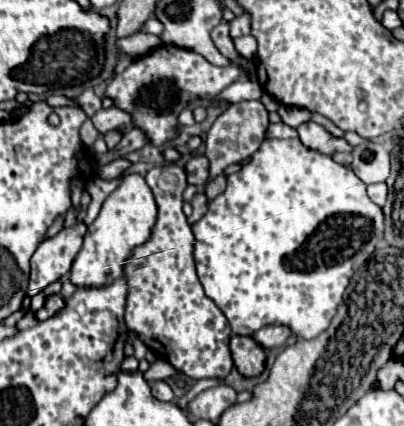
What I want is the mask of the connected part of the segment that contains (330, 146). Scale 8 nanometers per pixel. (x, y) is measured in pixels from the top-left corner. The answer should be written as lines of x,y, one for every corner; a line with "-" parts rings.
305,122
299,128
299,138
301,142
321,154
335,154
335,152
349,152
351,146
343,140
343,138
335,138
331,136
323,126
315,124
315,122

